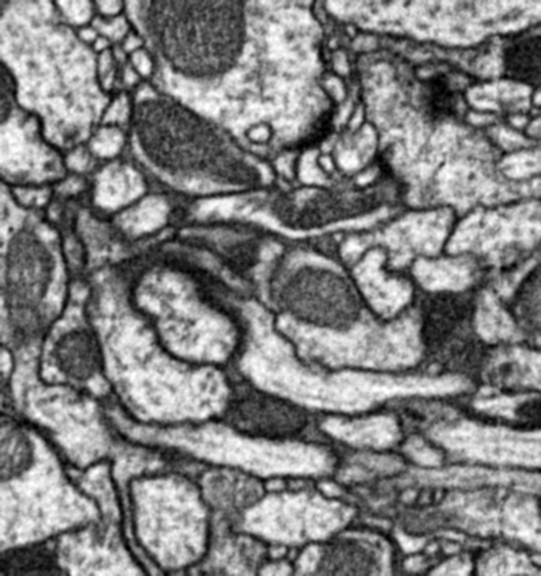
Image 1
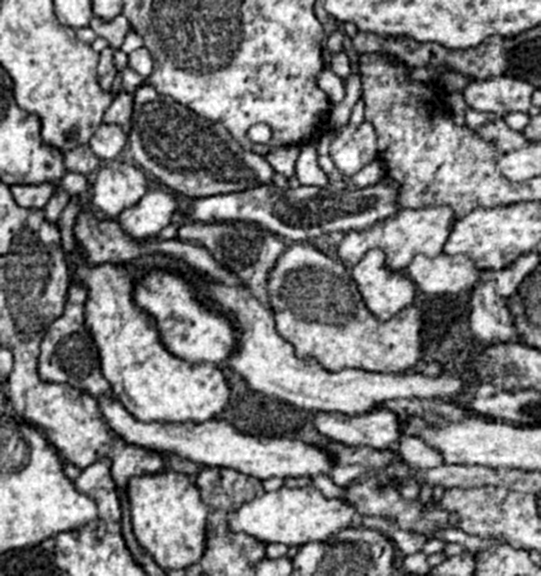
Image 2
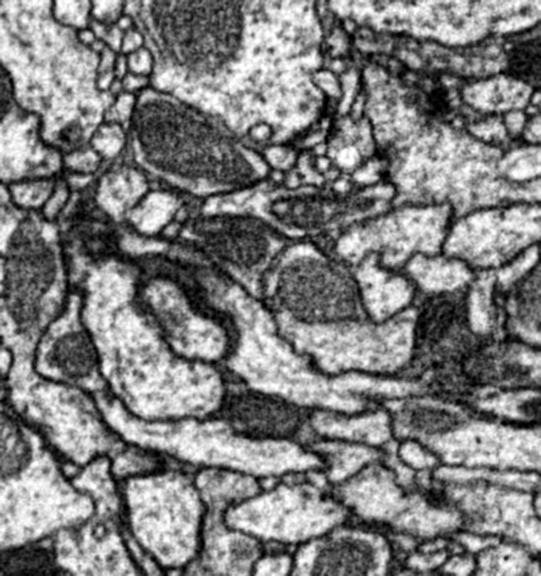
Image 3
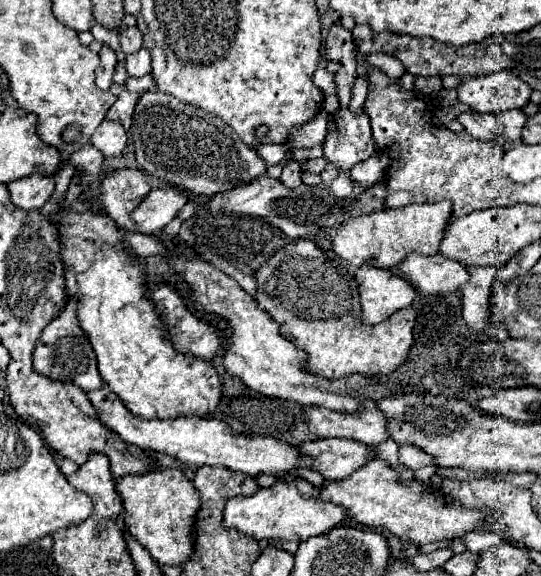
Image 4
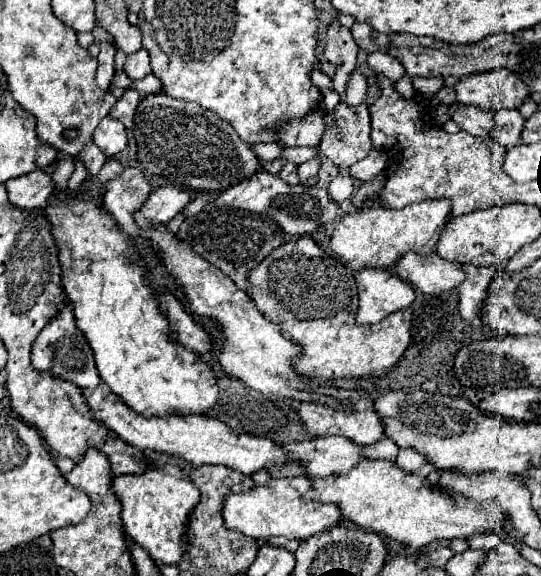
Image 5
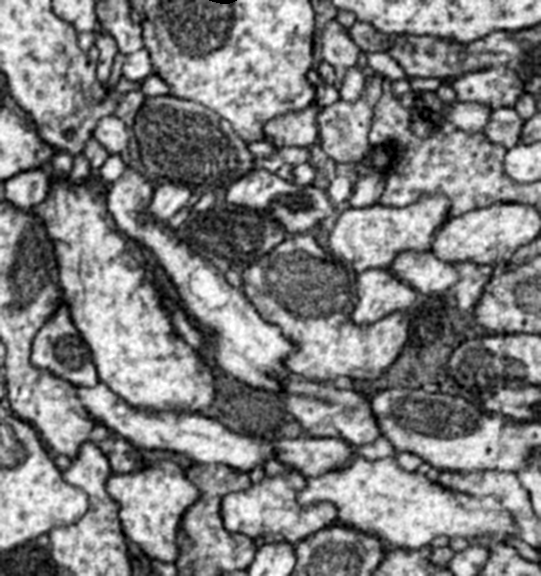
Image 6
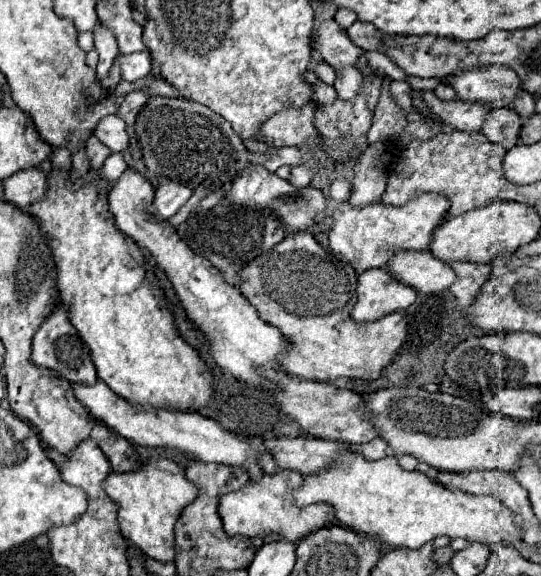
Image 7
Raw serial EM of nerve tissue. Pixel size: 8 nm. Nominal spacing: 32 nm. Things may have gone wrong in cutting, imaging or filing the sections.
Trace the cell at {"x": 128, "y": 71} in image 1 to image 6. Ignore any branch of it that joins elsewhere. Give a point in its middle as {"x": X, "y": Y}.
{"x": 152, "y": 86}

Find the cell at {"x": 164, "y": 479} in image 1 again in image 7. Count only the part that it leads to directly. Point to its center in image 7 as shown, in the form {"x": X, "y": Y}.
{"x": 150, "y": 501}

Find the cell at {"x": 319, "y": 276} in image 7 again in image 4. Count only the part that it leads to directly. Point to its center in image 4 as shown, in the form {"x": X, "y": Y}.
{"x": 316, "y": 301}

